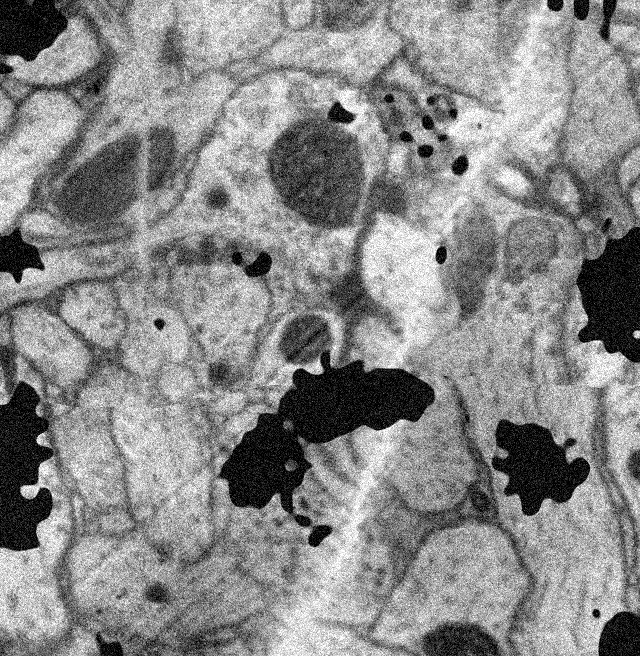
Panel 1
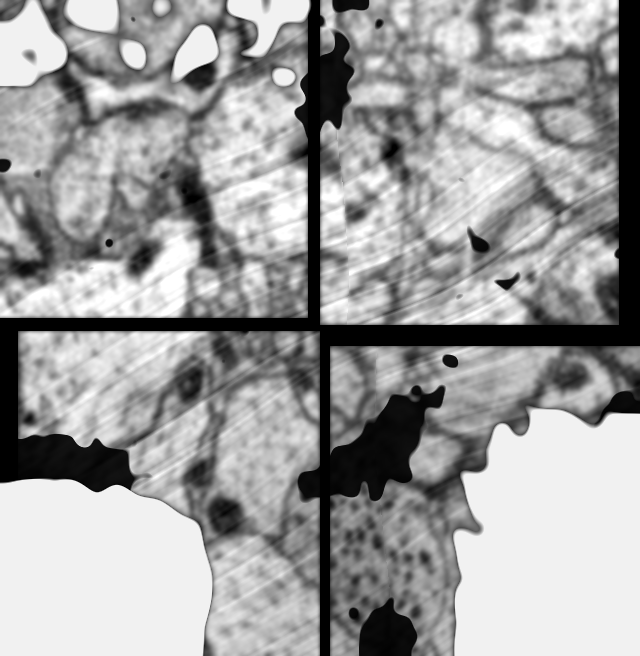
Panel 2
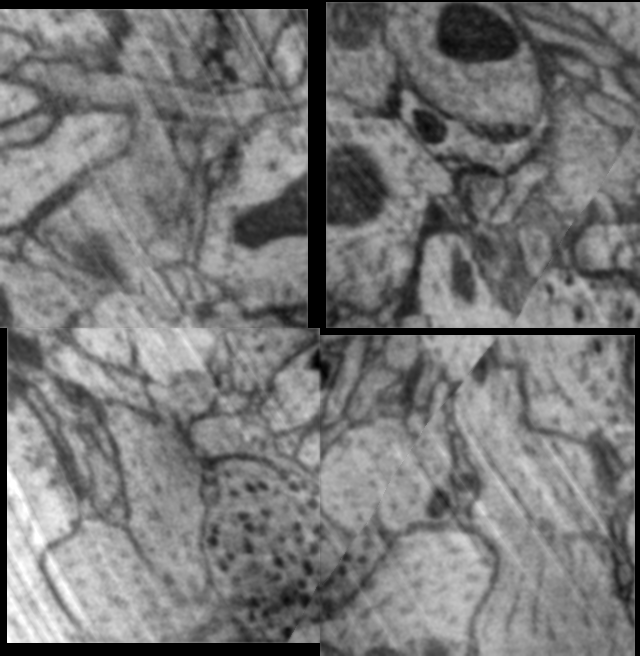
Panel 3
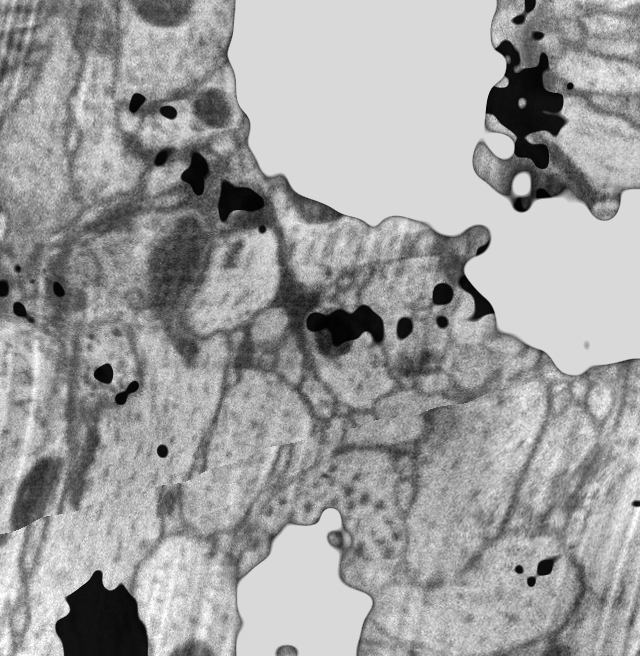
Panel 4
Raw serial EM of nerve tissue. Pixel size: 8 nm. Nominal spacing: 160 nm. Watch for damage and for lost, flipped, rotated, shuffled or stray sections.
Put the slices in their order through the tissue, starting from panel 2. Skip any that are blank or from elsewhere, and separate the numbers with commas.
2, 3, 4, 1

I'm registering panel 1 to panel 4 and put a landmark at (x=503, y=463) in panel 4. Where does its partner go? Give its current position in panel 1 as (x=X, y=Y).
(x=143, y=472)

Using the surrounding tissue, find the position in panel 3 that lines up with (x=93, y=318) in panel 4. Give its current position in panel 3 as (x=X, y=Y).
(x=576, y=277)

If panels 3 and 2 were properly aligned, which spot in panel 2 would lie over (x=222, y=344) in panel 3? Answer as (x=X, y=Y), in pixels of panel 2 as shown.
(x=423, y=358)

